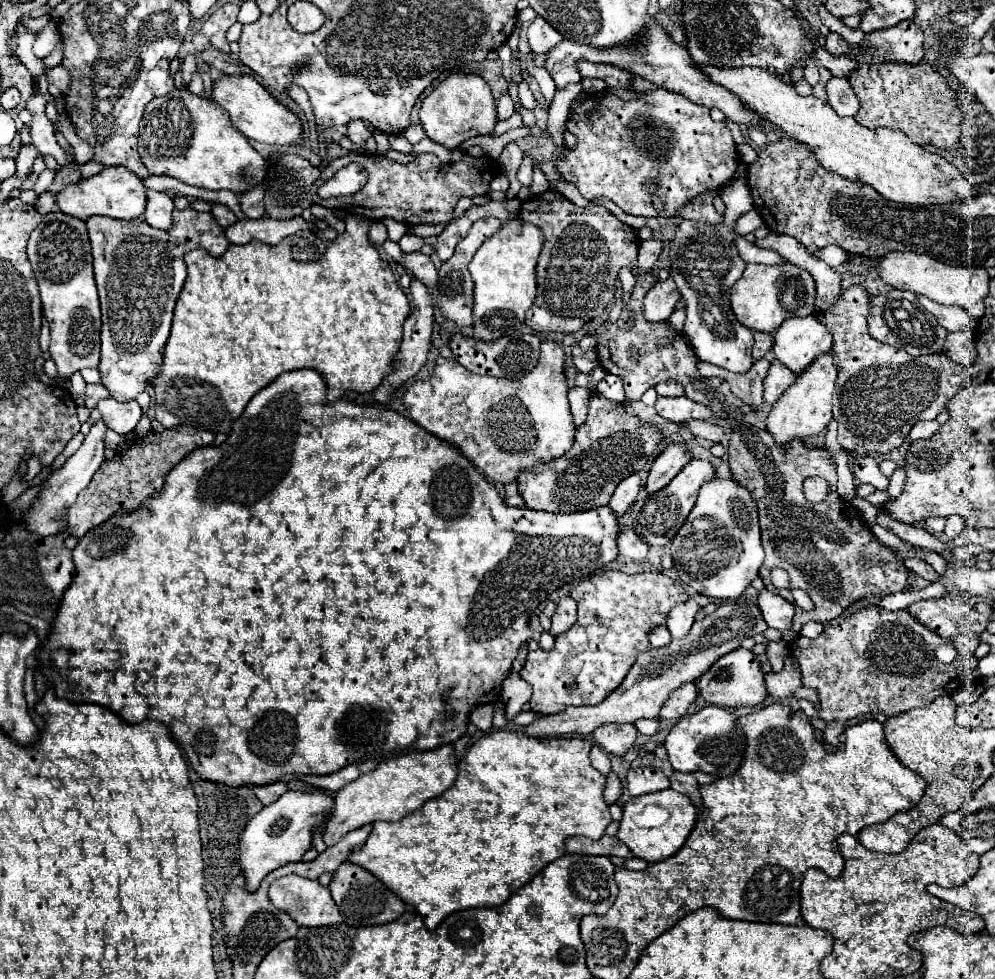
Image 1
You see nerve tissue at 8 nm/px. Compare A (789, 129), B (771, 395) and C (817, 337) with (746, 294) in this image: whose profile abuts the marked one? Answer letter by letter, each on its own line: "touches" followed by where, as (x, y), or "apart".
A: apart
B: apart
C: touches (792, 316)

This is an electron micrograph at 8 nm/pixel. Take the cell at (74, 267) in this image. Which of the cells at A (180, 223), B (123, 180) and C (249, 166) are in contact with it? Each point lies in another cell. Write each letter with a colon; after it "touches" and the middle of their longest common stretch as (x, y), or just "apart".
A: touches (92, 257)
B: touches (71, 215)
C: apart

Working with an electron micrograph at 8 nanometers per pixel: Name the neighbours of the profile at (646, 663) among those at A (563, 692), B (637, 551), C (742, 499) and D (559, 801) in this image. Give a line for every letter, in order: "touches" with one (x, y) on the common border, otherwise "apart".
A: touches (607, 695)
B: apart
C: touches (733, 599)
D: touches (548, 736)

